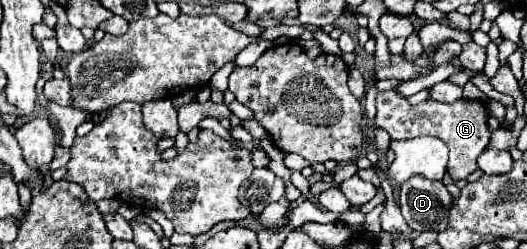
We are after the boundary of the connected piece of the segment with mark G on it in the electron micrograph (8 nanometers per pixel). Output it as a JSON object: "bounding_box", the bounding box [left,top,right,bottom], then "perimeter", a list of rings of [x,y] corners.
{"bounding_box":[376,88,490,180],"perimeter":[[[392,88],[386,92],[378,92],[376,96],[376,124],[384,128],[392,140],[408,140],[416,136],[436,136],[440,138],[448,150],[448,174],[454,180],[466,178],[476,170],[476,158],[486,150],[490,142],[490,130],[488,130],[488,110],[478,100],[458,100],[454,104],[442,104],[436,100],[420,102],[418,106],[410,106],[406,98],[400,98],[400,94]]]}

